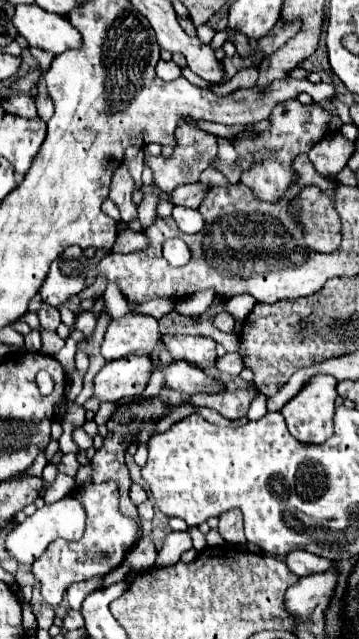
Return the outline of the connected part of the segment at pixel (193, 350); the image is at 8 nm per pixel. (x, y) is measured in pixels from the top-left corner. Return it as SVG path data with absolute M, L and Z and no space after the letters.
M162 336L166 348L174 358L192 360L200 368L214 366L216 342L206 336Z

